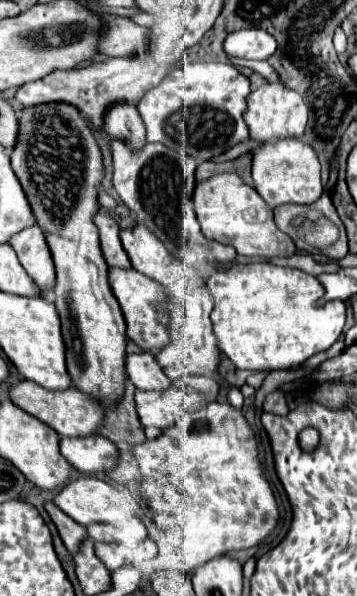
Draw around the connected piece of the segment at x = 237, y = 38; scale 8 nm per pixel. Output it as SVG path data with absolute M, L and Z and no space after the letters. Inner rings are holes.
M238 29L226 35L224 51L230 57L264 61L276 51L276 41L262 29Z

